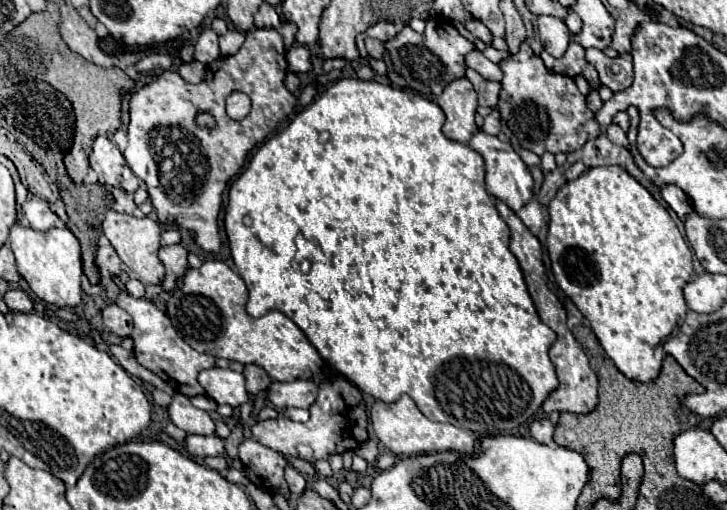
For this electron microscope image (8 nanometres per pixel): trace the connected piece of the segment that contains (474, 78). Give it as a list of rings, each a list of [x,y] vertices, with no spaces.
[[[471,68],[465,70],[465,78],[473,84],[477,96],[479,96],[479,106],[487,106],[487,108],[495,108],[497,106],[497,102],[499,102],[499,90],[501,90],[499,82],[487,82],[485,78],[481,78]]]

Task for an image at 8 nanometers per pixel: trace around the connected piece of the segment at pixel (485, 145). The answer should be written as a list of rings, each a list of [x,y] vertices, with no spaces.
[[[483,130],[475,132],[469,146],[473,150],[477,150],[483,156],[485,162],[485,182],[487,182],[487,192],[493,194],[495,198],[503,200],[511,210],[519,212],[531,198],[533,198],[533,176],[529,172],[529,168],[525,166],[525,162],[519,158],[519,154],[513,150],[513,146],[509,142],[499,140],[497,136],[485,134]]]

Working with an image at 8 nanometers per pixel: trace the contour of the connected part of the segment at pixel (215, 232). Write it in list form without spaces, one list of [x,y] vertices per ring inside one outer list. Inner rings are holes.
[[[273,28],[251,30],[237,54],[207,66],[201,84],[189,84],[169,70],[131,96],[129,144],[123,150],[127,166],[145,182],[157,220],[165,226],[193,232],[195,244],[205,252],[219,252],[221,248],[217,218],[227,182],[241,170],[247,154],[295,112],[297,100],[283,86],[285,74],[283,36]],[[235,90],[251,98],[251,112],[243,120],[231,120],[225,114],[225,100]],[[199,112],[209,112],[215,126],[197,128],[195,116]]]

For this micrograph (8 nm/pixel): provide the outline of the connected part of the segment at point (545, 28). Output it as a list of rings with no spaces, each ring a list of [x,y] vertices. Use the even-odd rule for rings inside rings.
[[[537,16],[537,28],[539,28],[539,38],[545,50],[553,58],[561,58],[571,42],[571,34],[565,22],[555,16]]]

